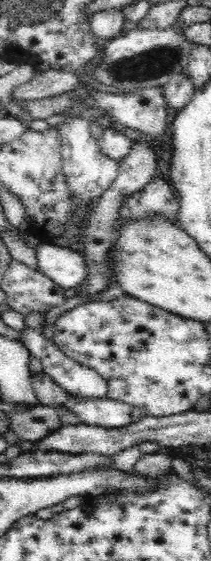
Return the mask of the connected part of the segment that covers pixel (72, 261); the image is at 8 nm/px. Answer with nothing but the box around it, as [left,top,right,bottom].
[34,243,87,290]

